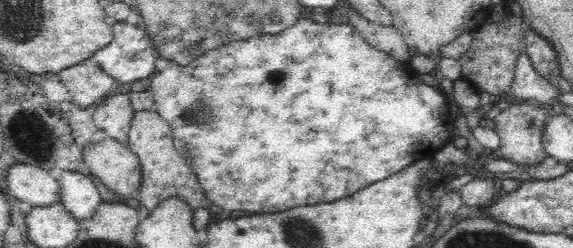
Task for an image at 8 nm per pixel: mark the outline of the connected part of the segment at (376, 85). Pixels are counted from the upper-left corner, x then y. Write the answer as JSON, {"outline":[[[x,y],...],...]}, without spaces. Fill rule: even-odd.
{"outline":[[[300,17],[295,25],[279,33],[250,37],[240,42],[234,41],[209,51],[204,56],[196,58],[194,62],[188,63],[188,66],[180,66],[174,62],[167,63],[164,70],[152,78],[148,90],[152,93],[155,102],[154,109],[171,129],[175,149],[195,172],[206,196],[213,204],[224,210],[278,212],[278,210],[290,210],[296,206],[310,206],[310,204],[348,198],[356,190],[362,190],[364,186],[370,186],[372,182],[380,182],[404,170],[412,162],[433,159],[433,155],[450,143],[456,135],[454,125],[456,118],[451,114],[446,93],[440,87],[425,85],[416,78],[418,74],[408,67],[407,62],[394,59],[391,55],[368,46],[356,29],[350,25],[332,25],[332,22],[320,22],[318,19]],[[196,102],[204,102],[208,110],[204,108],[202,112],[198,110],[194,112],[192,106],[196,106]],[[208,112],[214,116],[212,122],[208,122]]]}

